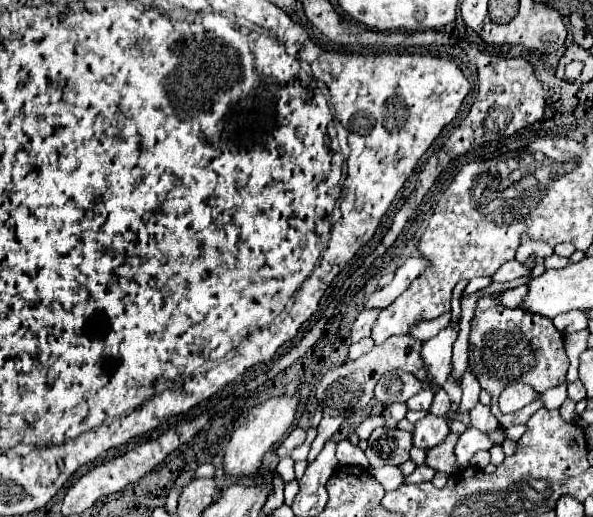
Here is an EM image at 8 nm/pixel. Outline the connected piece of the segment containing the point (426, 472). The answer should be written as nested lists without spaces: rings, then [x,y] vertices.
[[[418,465],[416,467],[416,471],[412,473],[412,475],[408,475],[406,477],[406,481],[408,483],[422,483],[422,481],[432,481],[432,477],[436,475],[436,471],[432,469],[432,467],[428,467],[428,465]]]

